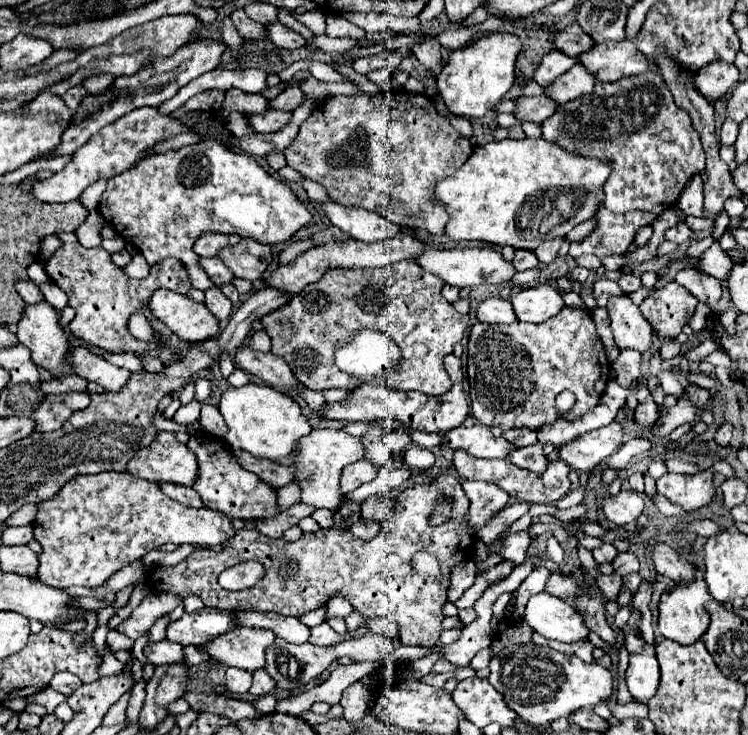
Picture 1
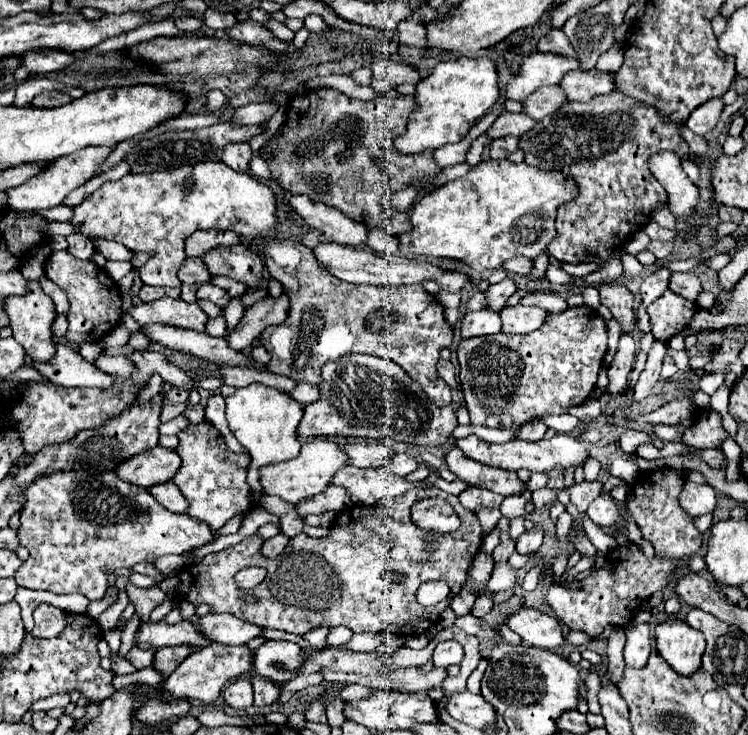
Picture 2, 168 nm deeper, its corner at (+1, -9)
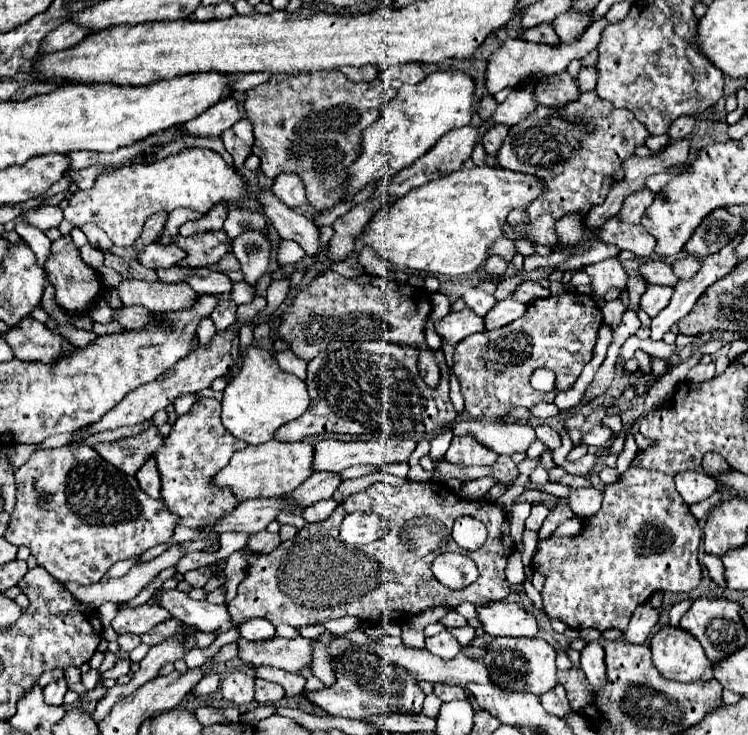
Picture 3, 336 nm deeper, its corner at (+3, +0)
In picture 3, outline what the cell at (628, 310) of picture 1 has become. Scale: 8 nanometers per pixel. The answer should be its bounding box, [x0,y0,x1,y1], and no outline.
[584,257,626,295]

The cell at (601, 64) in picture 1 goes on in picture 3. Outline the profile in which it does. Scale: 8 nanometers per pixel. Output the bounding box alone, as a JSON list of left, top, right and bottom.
[534,71,580,107]

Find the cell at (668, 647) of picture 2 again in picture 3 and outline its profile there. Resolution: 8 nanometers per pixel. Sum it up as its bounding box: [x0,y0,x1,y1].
[650,627,712,683]

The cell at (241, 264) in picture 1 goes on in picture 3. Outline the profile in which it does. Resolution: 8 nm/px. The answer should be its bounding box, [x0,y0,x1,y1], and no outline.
[170,229,230,267]

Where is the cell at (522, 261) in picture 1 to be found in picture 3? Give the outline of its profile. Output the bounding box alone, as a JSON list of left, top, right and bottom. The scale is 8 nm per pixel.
[462,287,496,317]

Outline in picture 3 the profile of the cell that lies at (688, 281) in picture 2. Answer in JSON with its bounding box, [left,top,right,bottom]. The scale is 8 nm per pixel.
[640,259,678,285]

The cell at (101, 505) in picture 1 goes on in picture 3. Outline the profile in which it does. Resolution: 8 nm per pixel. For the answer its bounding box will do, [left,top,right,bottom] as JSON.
[4,445,178,585]

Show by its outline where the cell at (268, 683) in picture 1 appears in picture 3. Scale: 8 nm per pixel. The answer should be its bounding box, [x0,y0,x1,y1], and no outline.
[256,679,284,705]

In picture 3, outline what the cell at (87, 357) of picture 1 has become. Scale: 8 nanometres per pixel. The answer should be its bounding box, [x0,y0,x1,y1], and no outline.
[2,319,72,363]

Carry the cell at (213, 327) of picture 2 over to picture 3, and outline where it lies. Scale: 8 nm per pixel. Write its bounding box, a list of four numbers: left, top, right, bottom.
[198,319,216,347]

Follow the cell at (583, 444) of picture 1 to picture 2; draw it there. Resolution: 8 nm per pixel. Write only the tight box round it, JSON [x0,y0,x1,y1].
[456,434,590,472]

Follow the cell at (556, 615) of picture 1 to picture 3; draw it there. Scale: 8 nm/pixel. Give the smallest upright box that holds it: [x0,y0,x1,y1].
[476,601,538,637]

